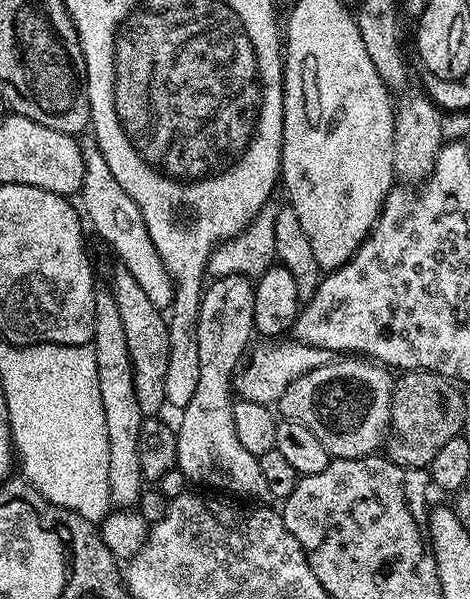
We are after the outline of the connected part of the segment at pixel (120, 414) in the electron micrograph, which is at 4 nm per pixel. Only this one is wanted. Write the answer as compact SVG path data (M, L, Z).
M98 288L94 291L96 312L94 313L94 337L92 345L96 352L96 376L100 384L100 404L104 404L104 428L108 428L108 484L110 500L118 508L137 507L144 489L144 479L138 455L138 440L142 427L140 404L136 404L134 377L132 376L132 360L128 356L128 339L124 337L124 323L120 321L120 308L116 308L116 300L109 289Z

